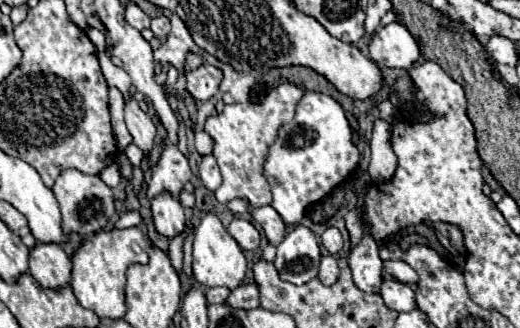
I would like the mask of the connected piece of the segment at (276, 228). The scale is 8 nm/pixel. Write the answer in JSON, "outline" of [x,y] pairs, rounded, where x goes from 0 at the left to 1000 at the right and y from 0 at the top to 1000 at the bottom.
{"outline":[[[502,628],[502,634],[483,634],[483,659],[490,677],[502,683],[506,707],[517,720],[517,738],[525,750],[533,750],[544,720],[548,720],[548,683],[540,671],[540,659],[533,652],[533,640],[525,628]]]}

